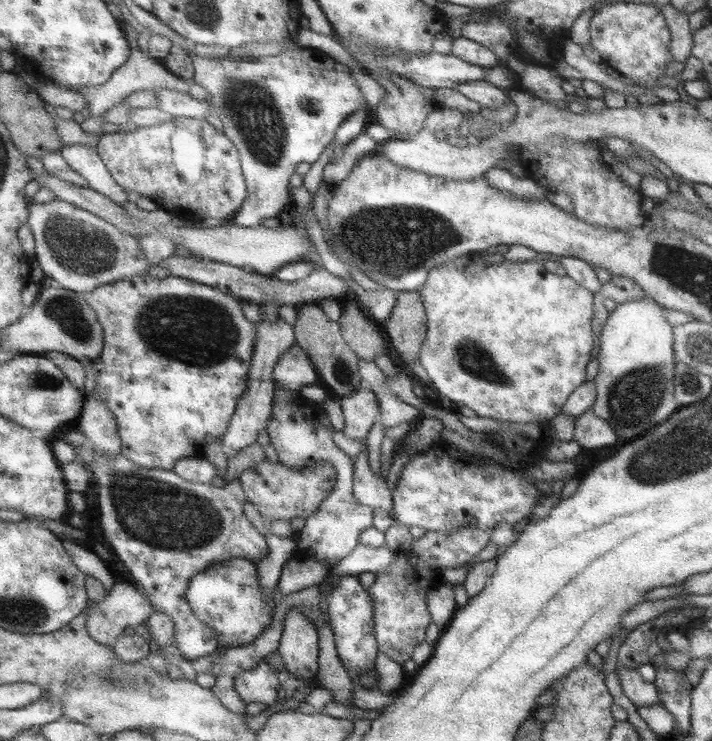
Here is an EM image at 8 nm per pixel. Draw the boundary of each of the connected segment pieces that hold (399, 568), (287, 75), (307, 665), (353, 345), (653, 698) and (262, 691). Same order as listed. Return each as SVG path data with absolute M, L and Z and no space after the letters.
M458 527L457 531L433 533L426 531L424 536L413 540L410 548L396 551L391 563L373 574L372 586L368 595L373 605L373 631L377 649L392 657L394 662L403 664L410 660L414 649L424 642L426 630L431 623L431 614L426 599L432 587L442 583L442 572L446 568L459 568L476 556L492 540L492 529L478 527Z
M302 48L299 52L284 51L278 56L259 56L251 58L233 58L229 56L223 56L218 59L202 59L197 55L189 52L192 57L195 66L195 75L193 80L196 84L203 86L210 96L204 100L210 103L212 108L212 115L216 116L223 122L224 130L222 131L237 148L240 155L242 172L247 184L247 197L244 199L242 206L232 216L232 222L238 226L253 227L261 225L261 220L264 218L283 218L285 219L288 210L293 207L293 196L291 193L290 179L295 173L295 168L300 162L315 163L318 159L323 158L323 150L333 142L334 135L338 130L338 127L347 119L348 116L352 116L356 110L367 110L370 107L365 101L364 95L354 77L350 75L348 67L338 61L335 58L323 53L322 51L314 48Z
M291 610L285 616L283 633L277 654L282 658L285 670L296 678L313 681L319 671L319 638L318 631L303 614Z
M351 298L346 303L338 324L344 342L360 359L374 361L380 354L389 355L380 325L368 316L360 301Z
M618 665L616 671L624 694L636 707L660 703L658 689L653 683L644 681L638 669Z
M264 658L256 668L241 670L235 674L235 690L244 704L265 704L272 706L278 702L278 672Z

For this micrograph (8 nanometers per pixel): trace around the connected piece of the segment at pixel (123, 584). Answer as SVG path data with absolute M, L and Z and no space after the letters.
M121 580L114 583L114 587L106 592L106 598L100 602L93 602L88 606L87 629L89 635L98 644L109 645L123 634L126 626L136 627L138 624L146 623L153 613L153 604L149 603L148 596L141 591L136 582Z

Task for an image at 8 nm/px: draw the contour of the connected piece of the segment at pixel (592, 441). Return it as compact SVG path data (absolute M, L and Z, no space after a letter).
M592 408L575 419L575 437L582 449L600 449L614 446L618 442L617 432L600 416L594 414Z

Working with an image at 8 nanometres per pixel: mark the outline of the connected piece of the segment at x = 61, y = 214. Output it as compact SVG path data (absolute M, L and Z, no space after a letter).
M56 198L46 203L30 202L27 224L35 238L34 256L37 257L47 282L77 293L92 292L104 284L147 274L152 265L143 255L139 240L134 235L123 233L107 220L62 199Z

